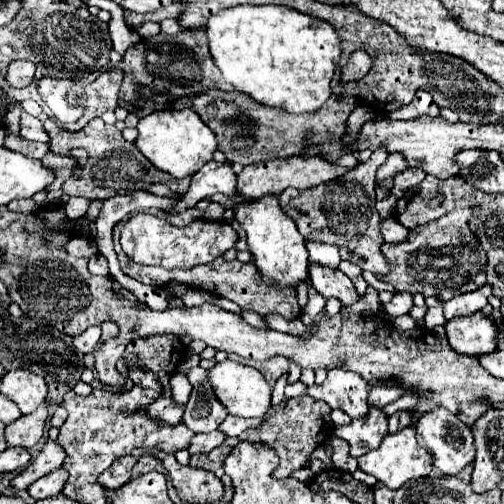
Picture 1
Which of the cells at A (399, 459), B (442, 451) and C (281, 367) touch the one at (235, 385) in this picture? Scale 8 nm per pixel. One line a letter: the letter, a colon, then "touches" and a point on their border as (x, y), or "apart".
A: apart
B: apart
C: touches (266, 380)

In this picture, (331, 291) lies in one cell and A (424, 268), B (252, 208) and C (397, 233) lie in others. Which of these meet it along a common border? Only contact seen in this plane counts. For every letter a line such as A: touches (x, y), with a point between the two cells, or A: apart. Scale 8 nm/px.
A: apart
B: touches (308, 271)
C: apart

